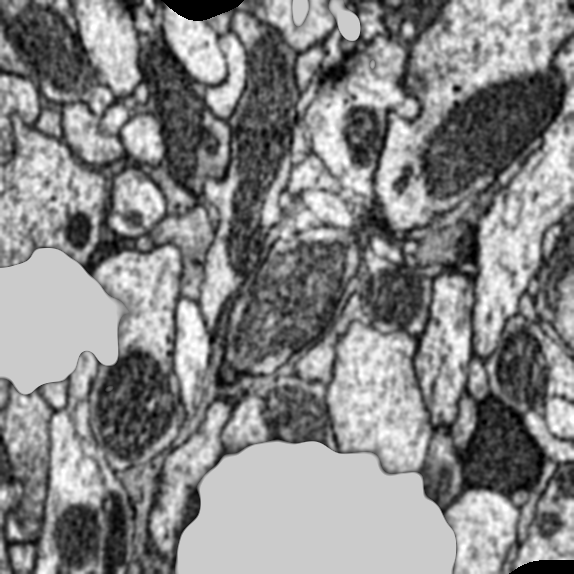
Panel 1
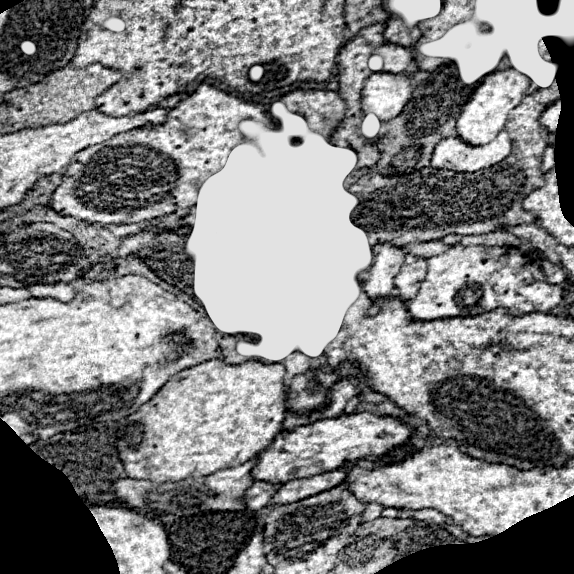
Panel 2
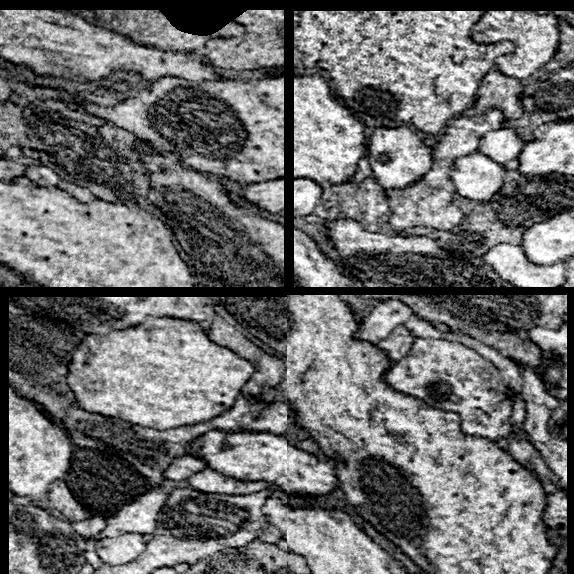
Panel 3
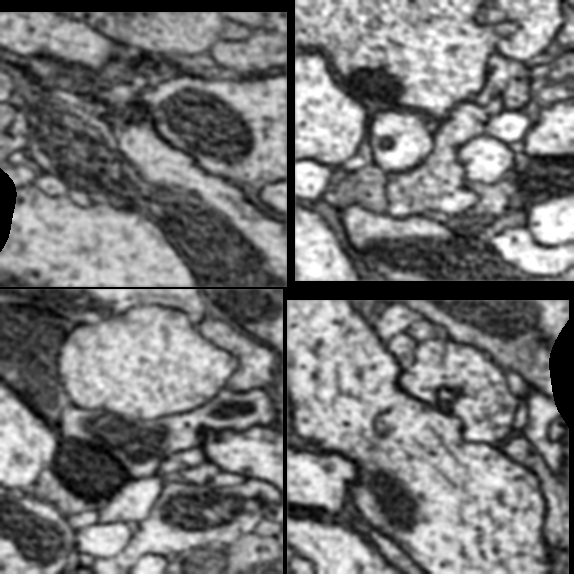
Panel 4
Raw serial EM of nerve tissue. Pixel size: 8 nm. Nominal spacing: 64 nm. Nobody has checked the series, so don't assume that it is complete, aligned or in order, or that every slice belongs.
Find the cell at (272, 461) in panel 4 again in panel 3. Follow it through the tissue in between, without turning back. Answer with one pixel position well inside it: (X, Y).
(252, 457)

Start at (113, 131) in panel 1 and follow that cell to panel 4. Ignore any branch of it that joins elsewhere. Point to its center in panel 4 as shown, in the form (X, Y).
(510, 127)

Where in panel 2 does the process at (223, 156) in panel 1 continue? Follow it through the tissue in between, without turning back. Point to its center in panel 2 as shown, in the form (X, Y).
(407, 140)

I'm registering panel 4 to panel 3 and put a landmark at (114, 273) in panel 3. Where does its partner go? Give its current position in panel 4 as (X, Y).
(117, 275)

